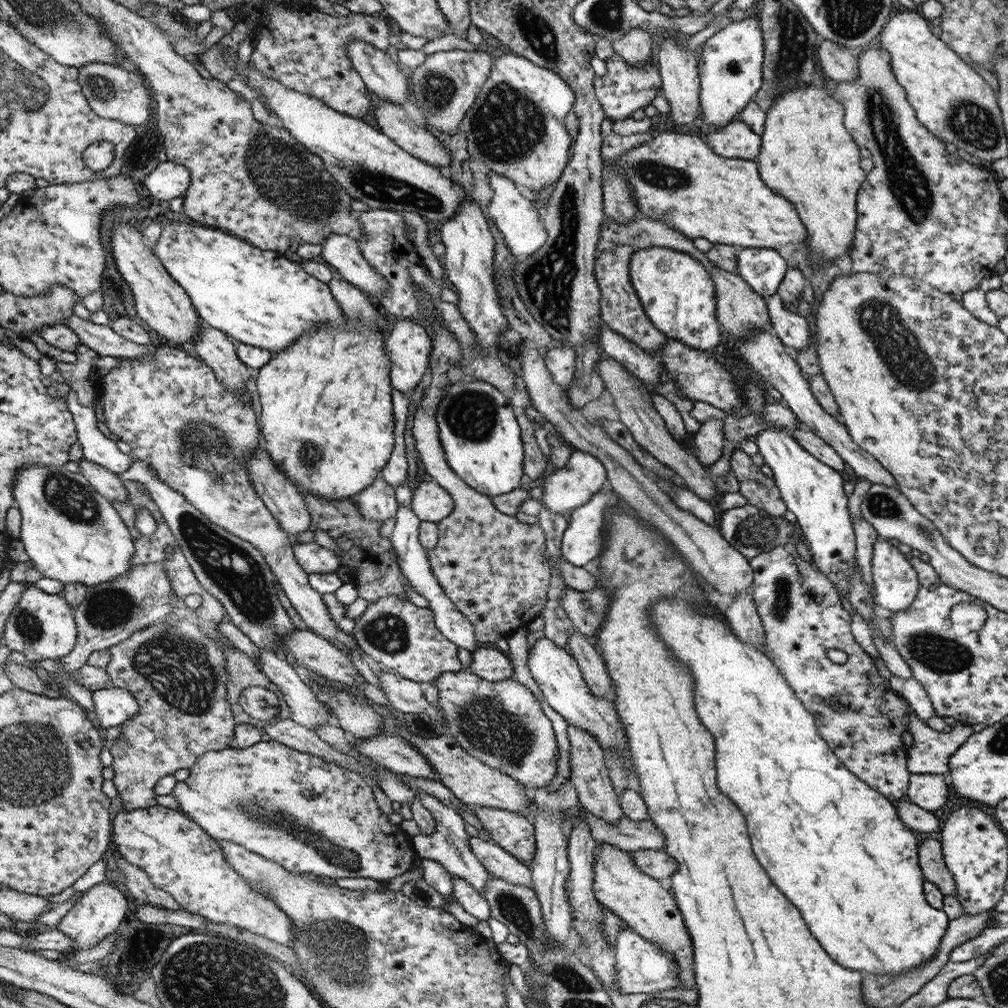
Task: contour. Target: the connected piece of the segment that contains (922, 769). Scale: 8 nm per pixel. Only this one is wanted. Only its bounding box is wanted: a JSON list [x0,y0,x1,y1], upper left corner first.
[907,707,973,776]

